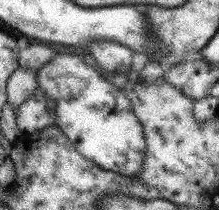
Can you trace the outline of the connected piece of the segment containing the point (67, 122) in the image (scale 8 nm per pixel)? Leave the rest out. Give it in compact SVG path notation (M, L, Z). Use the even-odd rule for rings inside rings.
M56 55L36 70L38 90L46 94L54 107L54 124L78 153L107 172L124 176L143 172L147 143L142 125L136 119L133 105L119 86L119 82L103 72L86 65L78 55Z

